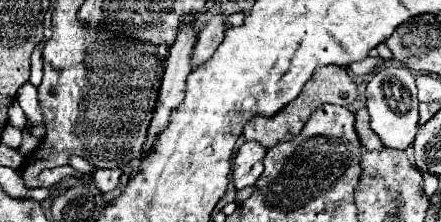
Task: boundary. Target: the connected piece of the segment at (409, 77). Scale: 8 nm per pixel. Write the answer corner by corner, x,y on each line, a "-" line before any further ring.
389,66
379,70
367,84
367,108
371,114
371,130
379,136
379,140
387,148
407,150
413,144
417,134
417,88
415,88
415,74
403,66

